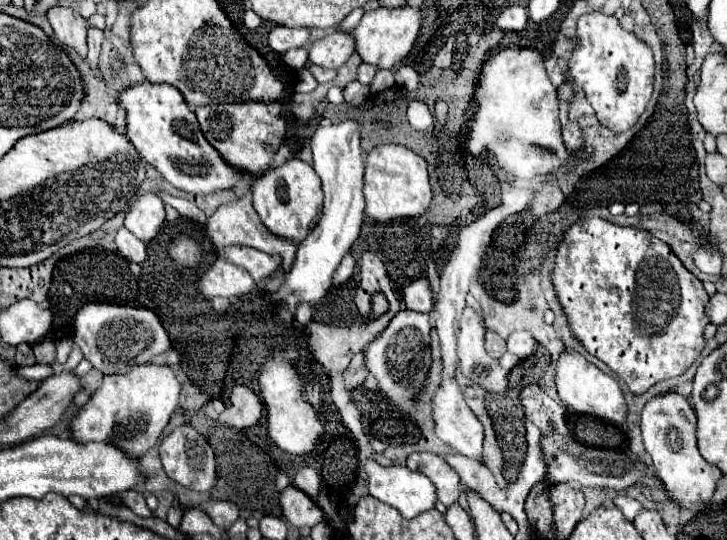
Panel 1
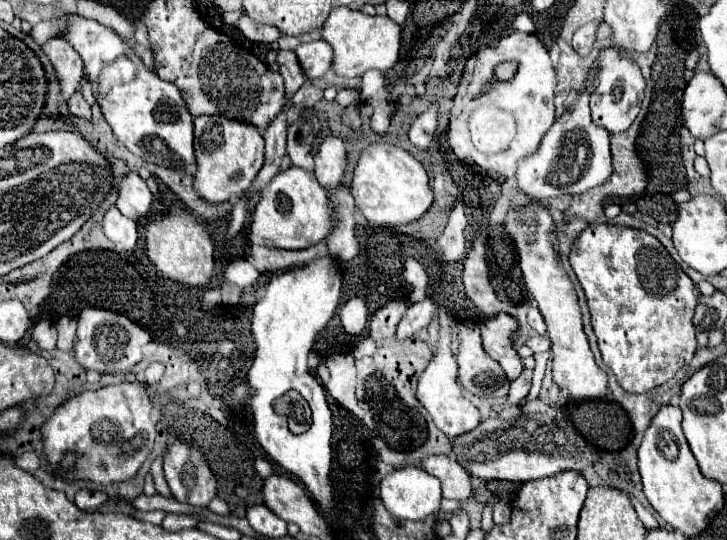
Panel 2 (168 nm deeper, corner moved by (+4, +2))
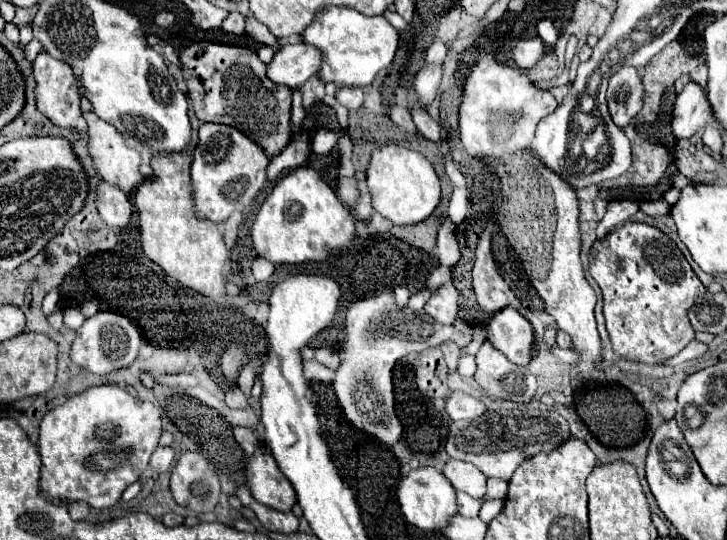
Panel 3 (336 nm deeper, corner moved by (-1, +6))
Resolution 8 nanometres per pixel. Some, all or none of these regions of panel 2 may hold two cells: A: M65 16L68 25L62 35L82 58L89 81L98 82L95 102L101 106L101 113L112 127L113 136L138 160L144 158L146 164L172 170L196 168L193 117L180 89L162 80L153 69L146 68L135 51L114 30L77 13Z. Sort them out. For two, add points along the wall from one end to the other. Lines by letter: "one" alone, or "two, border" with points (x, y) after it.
A: one

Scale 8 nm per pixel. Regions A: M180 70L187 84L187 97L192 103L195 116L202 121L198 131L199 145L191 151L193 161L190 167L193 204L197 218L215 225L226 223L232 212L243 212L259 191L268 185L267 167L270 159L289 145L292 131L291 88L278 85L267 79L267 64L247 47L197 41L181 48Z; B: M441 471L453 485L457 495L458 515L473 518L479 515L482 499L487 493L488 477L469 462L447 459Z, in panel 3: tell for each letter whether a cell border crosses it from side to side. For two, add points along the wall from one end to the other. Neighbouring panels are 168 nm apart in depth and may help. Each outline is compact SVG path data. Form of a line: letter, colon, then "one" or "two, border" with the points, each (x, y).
A: two, border (202, 123), (217, 122), (232, 125), (251, 138), (269, 159)
B: two, border (456, 491), (465, 491), (481, 501)

